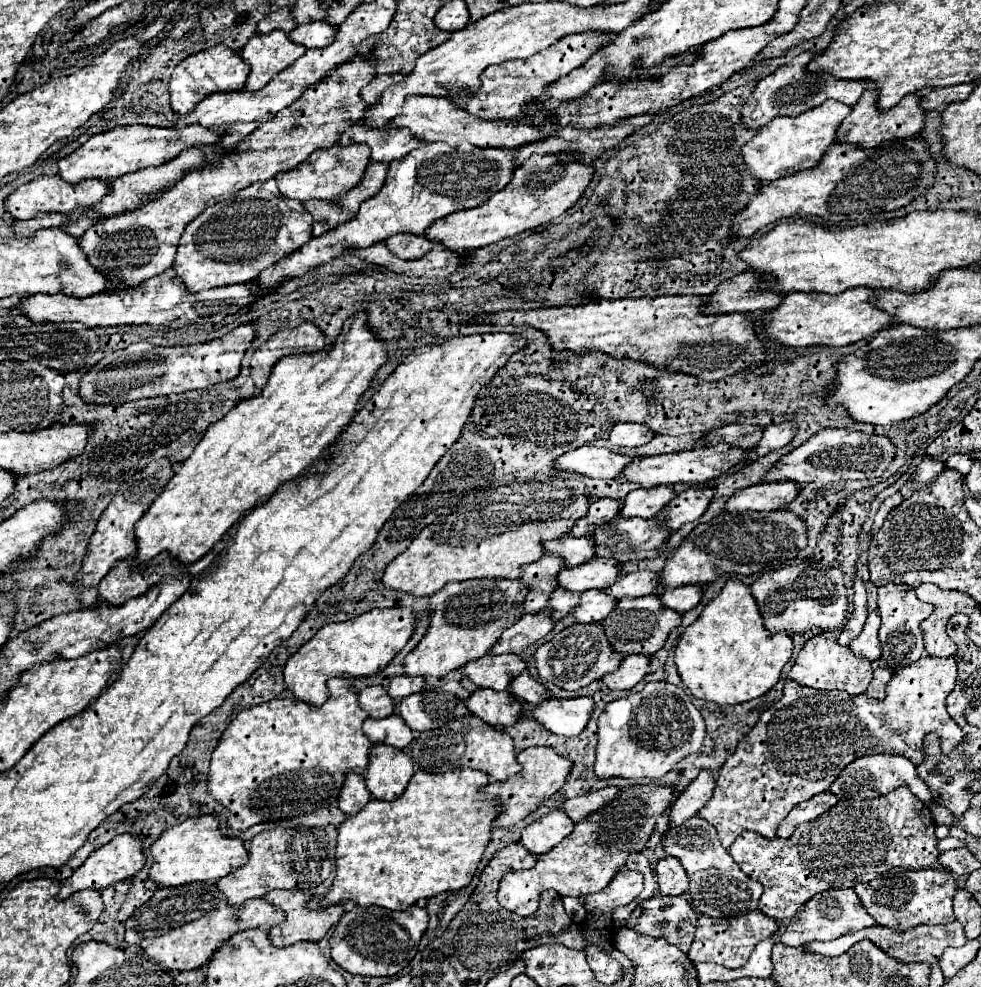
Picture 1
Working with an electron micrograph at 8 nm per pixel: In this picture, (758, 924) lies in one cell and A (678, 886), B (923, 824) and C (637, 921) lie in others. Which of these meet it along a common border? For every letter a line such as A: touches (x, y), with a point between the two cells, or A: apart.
A: apart
B: touches (768, 916)
C: touches (694, 934)

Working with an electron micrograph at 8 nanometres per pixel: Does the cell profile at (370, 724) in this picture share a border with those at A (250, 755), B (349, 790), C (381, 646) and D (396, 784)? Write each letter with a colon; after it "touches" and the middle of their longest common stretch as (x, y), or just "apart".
A: touches (366, 733)
B: apart
C: apart
D: touches (391, 745)

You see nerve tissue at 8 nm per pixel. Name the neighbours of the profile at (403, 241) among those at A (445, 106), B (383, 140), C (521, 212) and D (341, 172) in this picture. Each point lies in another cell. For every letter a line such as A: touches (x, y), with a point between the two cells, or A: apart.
A: apart
B: apart
C: touches (428, 239)
D: apart

